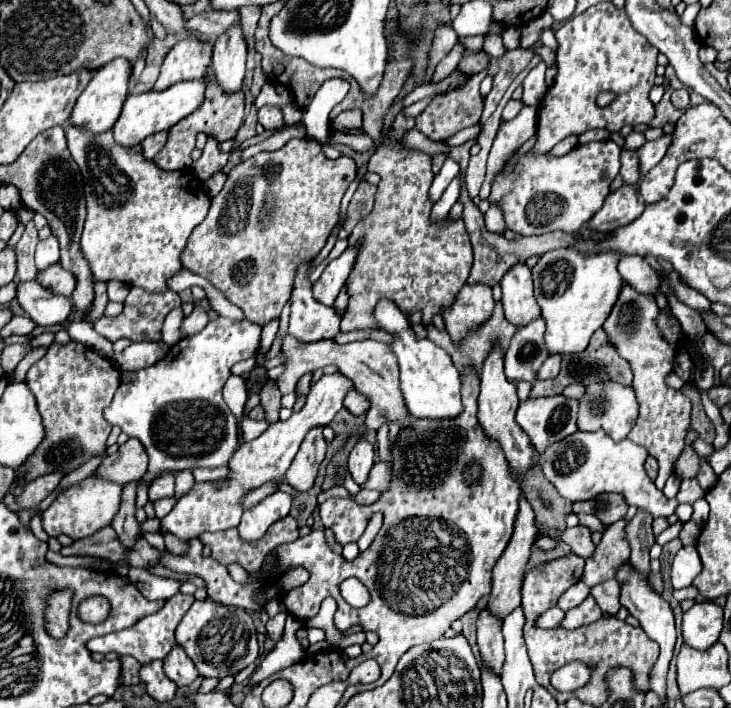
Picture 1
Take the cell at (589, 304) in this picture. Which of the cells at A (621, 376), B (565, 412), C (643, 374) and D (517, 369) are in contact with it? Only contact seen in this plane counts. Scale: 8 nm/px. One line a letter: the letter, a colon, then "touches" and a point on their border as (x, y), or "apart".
A: touches (587, 344)
B: apart
C: touches (613, 304)
D: touches (544, 334)

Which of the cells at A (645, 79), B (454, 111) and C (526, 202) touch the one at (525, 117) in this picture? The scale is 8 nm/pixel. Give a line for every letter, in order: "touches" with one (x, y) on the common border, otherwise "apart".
A: touches (536, 119)
B: apart
C: touches (493, 183)

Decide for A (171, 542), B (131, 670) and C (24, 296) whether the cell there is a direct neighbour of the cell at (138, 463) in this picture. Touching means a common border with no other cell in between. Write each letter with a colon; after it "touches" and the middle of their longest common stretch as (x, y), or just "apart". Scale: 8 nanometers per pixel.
A: apart
B: apart
C: apart

